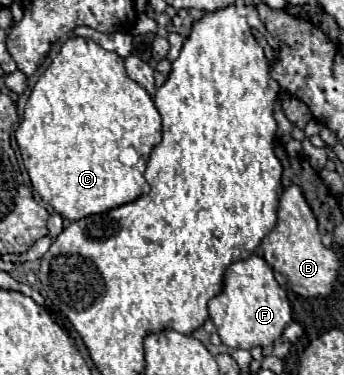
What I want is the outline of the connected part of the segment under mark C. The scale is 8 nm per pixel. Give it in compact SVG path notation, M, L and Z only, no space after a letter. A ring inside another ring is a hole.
M70 37L60 47L52 65L34 85L24 109L24 119L16 129L16 141L34 191L44 203L52 205L56 213L70 221L104 213L146 195L150 185L144 179L144 171L148 157L160 139L160 113L148 91L126 75L124 59L120 55L106 51L84 37Z

